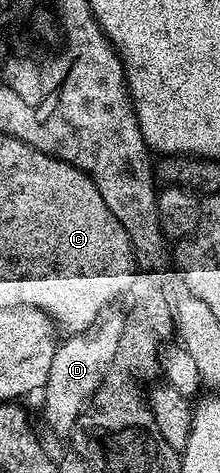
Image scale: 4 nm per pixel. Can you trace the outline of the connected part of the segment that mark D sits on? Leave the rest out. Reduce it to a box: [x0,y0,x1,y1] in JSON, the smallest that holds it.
[43,307,126,435]

